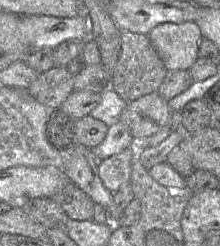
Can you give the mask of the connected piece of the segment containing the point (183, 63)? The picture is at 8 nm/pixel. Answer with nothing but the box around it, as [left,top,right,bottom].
[147,22,203,71]

